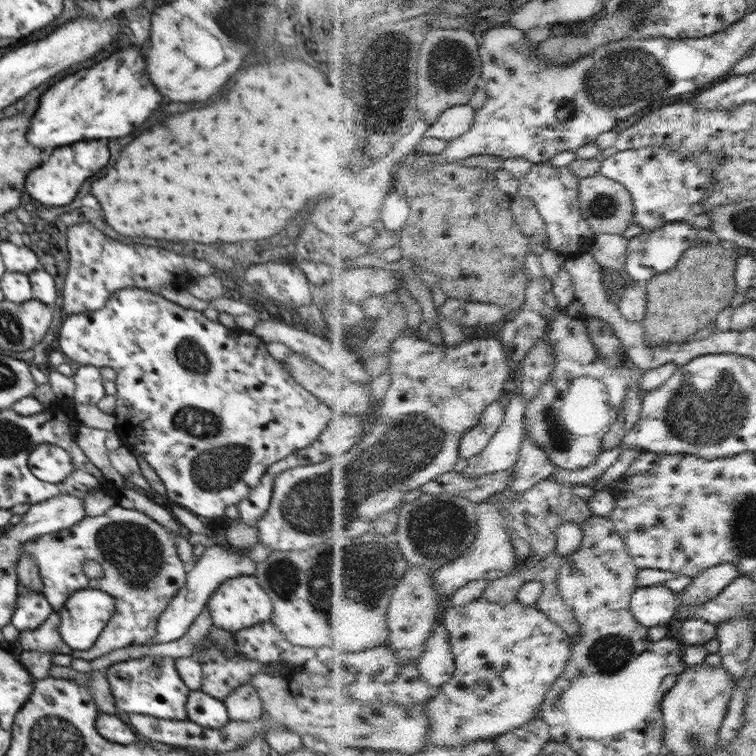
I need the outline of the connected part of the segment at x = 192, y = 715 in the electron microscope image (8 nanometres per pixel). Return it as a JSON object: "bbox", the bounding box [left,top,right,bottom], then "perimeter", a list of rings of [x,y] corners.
{"bbox":[186,690,230,729],"perimeter":[[[201,690],[191,691],[188,694],[186,711],[188,711],[188,720],[199,724],[201,727],[219,729],[230,721],[224,701]]]}

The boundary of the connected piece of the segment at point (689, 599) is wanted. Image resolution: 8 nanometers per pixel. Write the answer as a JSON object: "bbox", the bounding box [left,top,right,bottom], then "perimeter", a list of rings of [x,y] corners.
{"bbox":[677,562,741,622],"perimeter":[[[725,562],[702,572],[695,582],[684,590],[677,617],[683,622],[685,619],[695,618],[694,614],[690,616],[690,613],[696,609],[696,605],[715,599],[741,576],[740,565],[736,563]]]}

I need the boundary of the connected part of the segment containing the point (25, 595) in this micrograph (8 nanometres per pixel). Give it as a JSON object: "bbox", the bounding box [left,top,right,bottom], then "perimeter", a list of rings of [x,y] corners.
{"bbox":[11,587,53,631],"perimeter":[[[23,587],[19,588],[16,604],[11,623],[19,631],[36,630],[52,614],[53,610],[43,593],[28,591]]]}

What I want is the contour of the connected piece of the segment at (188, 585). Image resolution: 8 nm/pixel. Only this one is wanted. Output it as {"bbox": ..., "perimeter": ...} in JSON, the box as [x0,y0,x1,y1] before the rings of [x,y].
{"bbox":[149,546,256,646],"perimeter":[[[218,546],[207,548],[192,570],[187,573],[185,586],[174,595],[174,598],[168,603],[168,607],[164,609],[164,613],[158,617],[156,635],[149,640],[149,646],[166,644],[184,636],[192,622],[206,606],[212,593],[219,588],[222,582],[230,578],[242,577],[243,575],[254,576],[256,570],[256,562],[250,558],[246,551],[232,550],[231,548],[224,550],[224,548]]]}

